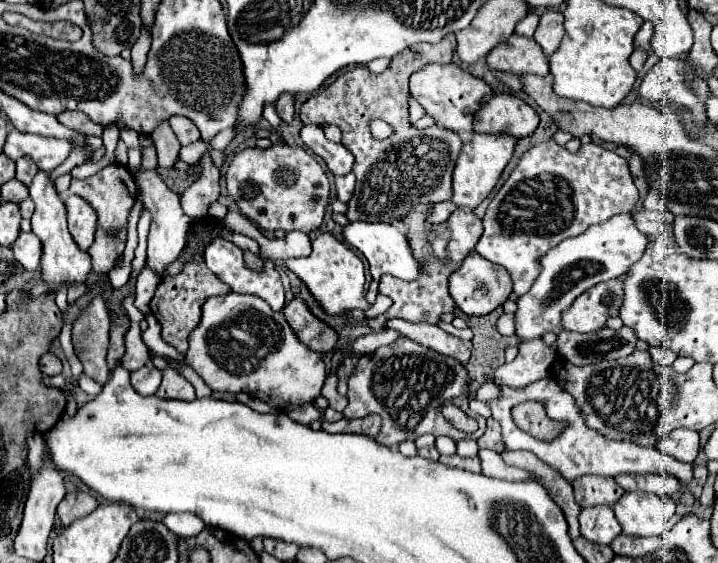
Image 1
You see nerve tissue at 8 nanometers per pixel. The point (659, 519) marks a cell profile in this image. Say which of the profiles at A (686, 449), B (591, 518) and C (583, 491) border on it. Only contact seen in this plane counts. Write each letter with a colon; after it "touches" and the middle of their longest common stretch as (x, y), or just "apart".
A: apart
B: touches (617, 519)
C: touches (618, 498)

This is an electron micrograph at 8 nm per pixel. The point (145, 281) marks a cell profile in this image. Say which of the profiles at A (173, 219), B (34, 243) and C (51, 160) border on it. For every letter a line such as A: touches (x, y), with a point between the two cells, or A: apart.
A: touches (153, 271)
B: apart
C: apart

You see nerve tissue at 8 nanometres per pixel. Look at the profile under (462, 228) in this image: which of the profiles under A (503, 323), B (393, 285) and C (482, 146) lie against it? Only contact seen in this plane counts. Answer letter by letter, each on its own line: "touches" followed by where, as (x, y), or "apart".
A: apart
B: touches (451, 261)
C: touches (465, 209)

